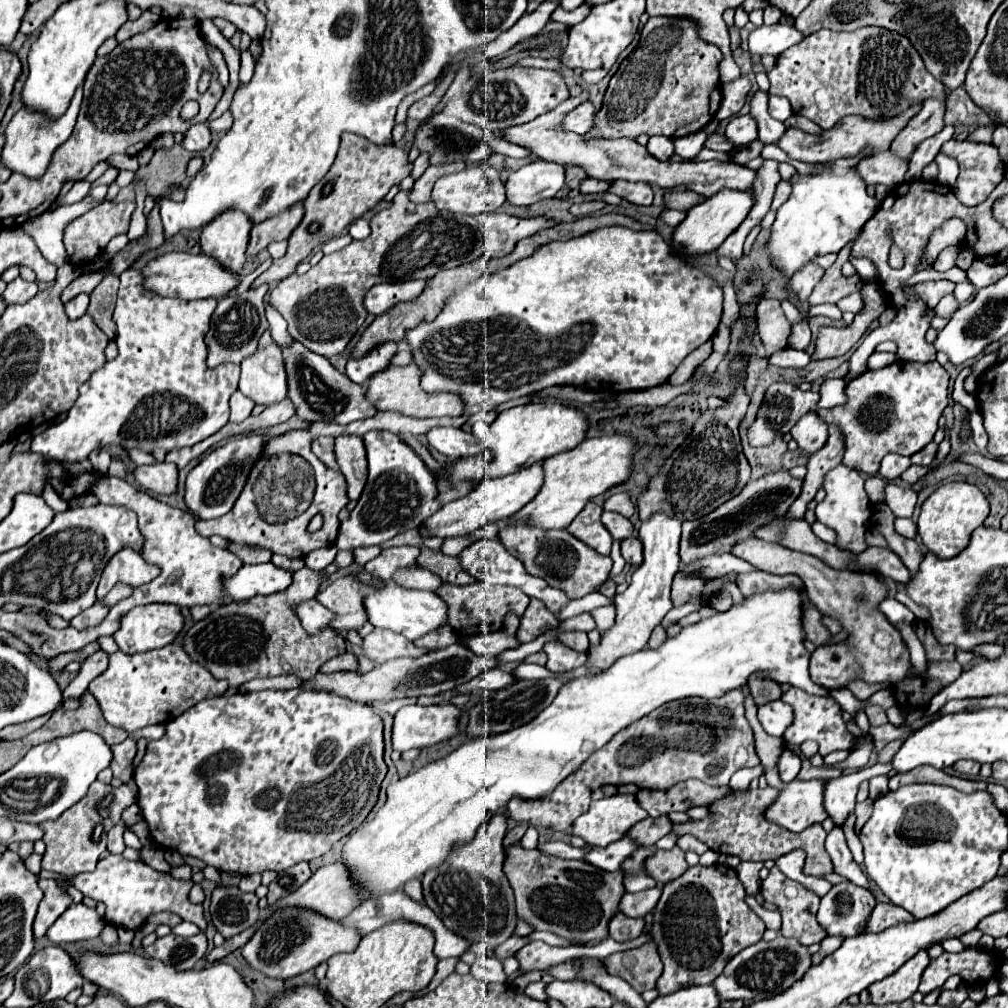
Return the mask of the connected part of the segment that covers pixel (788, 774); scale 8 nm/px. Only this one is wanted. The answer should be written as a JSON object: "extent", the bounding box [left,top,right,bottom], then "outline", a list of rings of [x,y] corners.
{"extent":[777,749,801,783],"outline":[[[783,749],[783,753],[779,755],[779,761],[777,761],[777,769],[779,769],[779,775],[781,775],[781,781],[789,783],[793,779],[797,779],[797,773],[801,769],[801,757],[797,753],[793,753],[791,749]]]}

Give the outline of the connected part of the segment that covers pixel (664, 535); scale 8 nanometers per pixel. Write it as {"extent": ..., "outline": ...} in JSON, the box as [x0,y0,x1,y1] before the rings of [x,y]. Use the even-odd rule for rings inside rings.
{"extent":[587,515,681,671],"outline":[[[653,515],[647,523],[639,529],[641,543],[643,543],[643,563],[633,573],[631,583],[627,591],[615,595],[615,607],[617,607],[617,619],[615,625],[601,635],[601,643],[593,649],[589,649],[589,661],[587,665],[595,665],[599,671],[611,667],[615,659],[621,655],[635,653],[643,649],[649,641],[651,631],[661,623],[661,619],[667,615],[671,605],[671,583],[673,575],[679,571],[679,537],[681,537],[681,521],[669,519],[667,515]]]}

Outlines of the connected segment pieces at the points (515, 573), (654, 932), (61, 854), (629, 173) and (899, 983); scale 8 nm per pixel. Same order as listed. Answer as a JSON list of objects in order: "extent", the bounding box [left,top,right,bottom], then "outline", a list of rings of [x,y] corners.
[{"extent":[461,539,571,613],"outline":[[[481,539],[481,541],[475,541],[471,547],[467,547],[461,555],[461,565],[463,569],[467,569],[473,577],[485,581],[485,583],[491,583],[491,585],[511,585],[511,587],[517,587],[521,591],[525,591],[529,597],[537,597],[539,601],[545,603],[545,607],[551,611],[551,613],[559,613],[571,599],[567,597],[567,593],[563,589],[557,589],[557,587],[551,587],[547,585],[541,577],[537,575],[531,575],[525,565],[515,559],[499,541],[491,541],[491,539]]]},{"extent":[651,863,765,995],"outline":[[[719,863],[709,865],[709,867],[705,867],[705,865],[689,867],[681,877],[669,881],[663,887],[663,893],[655,907],[653,923],[651,923],[651,937],[657,943],[661,961],[665,965],[663,975],[657,981],[659,995],[667,995],[667,993],[673,993],[673,991],[677,991],[681,987],[689,987],[689,985],[713,983],[715,977],[719,977],[719,973],[725,969],[725,965],[731,957],[735,957],[739,951],[757,943],[763,937],[765,923],[761,921],[761,917],[757,913],[753,913],[749,909],[749,905],[745,903],[743,897],[745,897],[743,883],[739,881],[735,869],[719,865]]]},{"extent":[39,779,137,875],"outline":[[[133,779],[117,789],[101,781],[95,781],[91,785],[89,795],[85,795],[79,803],[75,803],[75,807],[69,807],[59,819],[39,825],[43,829],[43,841],[47,845],[43,855],[43,869],[63,875],[93,871],[99,861],[99,855],[105,851],[109,829],[121,821],[121,813],[135,801],[137,801],[137,785]]]},{"extent":[507,93,757,197],"outline":[[[581,93],[579,97],[569,97],[567,101],[563,101],[559,107],[555,107],[553,111],[539,115],[537,119],[511,127],[507,129],[507,139],[511,143],[529,147],[537,157],[559,163],[559,165],[575,165],[581,167],[589,177],[597,177],[597,179],[605,179],[605,181],[613,181],[613,179],[625,179],[625,181],[643,181],[649,185],[659,185],[663,189],[673,189],[677,185],[685,185],[687,189],[693,189],[705,197],[715,195],[721,189],[739,189],[739,191],[747,191],[755,179],[757,179],[757,171],[749,169],[745,165],[737,165],[733,161],[683,161],[683,163],[669,163],[669,161],[659,161],[655,159],[645,147],[641,147],[637,141],[633,139],[585,139],[583,135],[565,131],[559,127],[561,117],[571,111],[573,107],[577,107],[579,103],[583,103],[587,99],[587,93]]]},{"extent":[869,951,929,1005],"outline":[[[919,951],[919,955],[911,957],[895,975],[889,975],[887,979],[881,979],[879,983],[873,983],[869,987],[871,1003],[885,1005],[909,999],[917,991],[921,973],[927,969],[927,965],[929,965],[927,951]]]}]

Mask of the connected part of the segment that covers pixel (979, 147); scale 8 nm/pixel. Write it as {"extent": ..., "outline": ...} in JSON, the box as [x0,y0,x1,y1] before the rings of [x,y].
{"extent":[941,130,1007,205],"outline":[[[976,130],[963,141],[957,141],[957,139],[947,141],[941,147],[941,153],[949,155],[949,157],[955,157],[955,161],[959,165],[959,175],[953,191],[957,195],[957,199],[965,205],[979,205],[1005,179],[1007,165],[999,159],[999,153],[997,153],[993,141],[991,144],[979,143],[978,131]]]}

